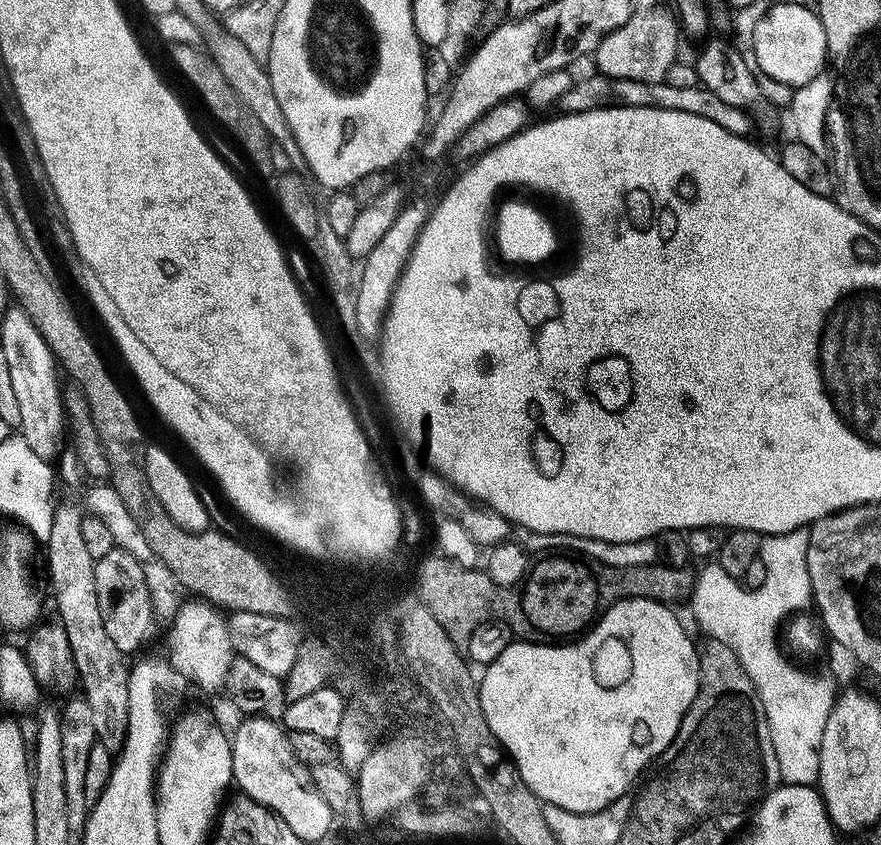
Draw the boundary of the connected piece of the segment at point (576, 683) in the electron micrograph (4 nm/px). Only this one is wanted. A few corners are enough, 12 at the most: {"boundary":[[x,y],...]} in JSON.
{"boundary":[[669,605],[513,642],[478,686],[541,802],[633,791],[700,689]]}

